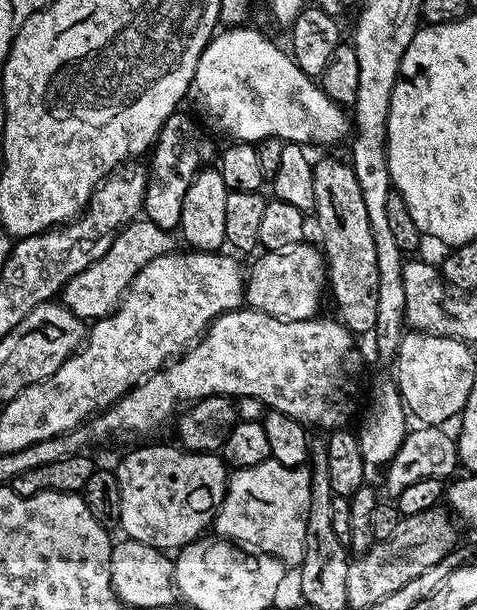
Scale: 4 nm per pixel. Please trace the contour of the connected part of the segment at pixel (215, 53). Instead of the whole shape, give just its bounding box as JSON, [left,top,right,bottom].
[191,26,349,146]

